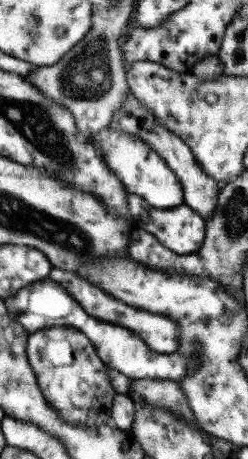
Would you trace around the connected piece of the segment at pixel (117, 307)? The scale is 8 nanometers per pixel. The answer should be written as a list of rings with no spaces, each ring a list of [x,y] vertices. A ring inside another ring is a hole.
[[[52,267],[48,278],[59,284],[63,289],[67,290],[77,302],[79,306],[93,318],[106,323],[119,325],[128,328],[134,335],[137,335],[152,351],[165,354],[178,350],[180,340],[178,338],[178,324],[171,320],[167,315],[151,314],[150,312],[133,308],[119,300],[113,300],[107,292],[103,294],[101,288],[91,286],[91,282],[83,280],[81,276],[73,272],[66,272],[58,268]]]

